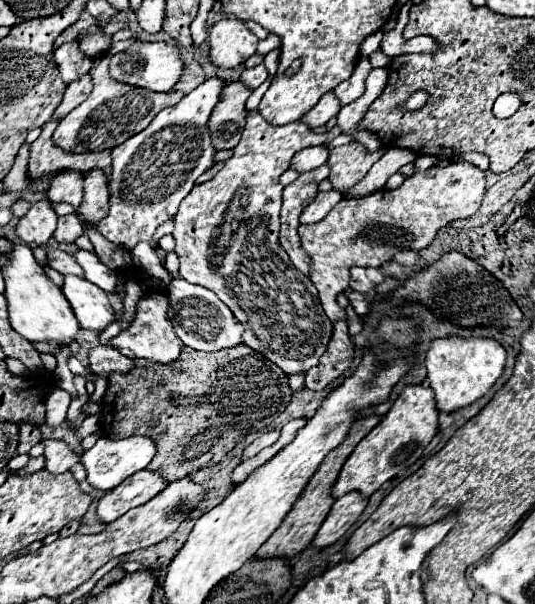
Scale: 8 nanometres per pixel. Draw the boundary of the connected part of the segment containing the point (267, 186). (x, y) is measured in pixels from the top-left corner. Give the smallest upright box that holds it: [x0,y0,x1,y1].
[172,112,332,374]

